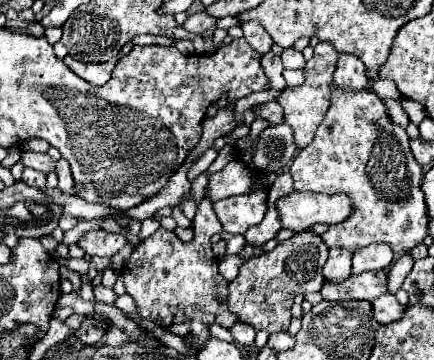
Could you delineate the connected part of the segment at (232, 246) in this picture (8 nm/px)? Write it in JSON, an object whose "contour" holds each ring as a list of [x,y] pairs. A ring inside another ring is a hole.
{"contour":[[[222,231],[220,235],[226,241],[226,255],[238,254],[241,247],[246,244],[244,235],[230,235],[225,231]]]}

